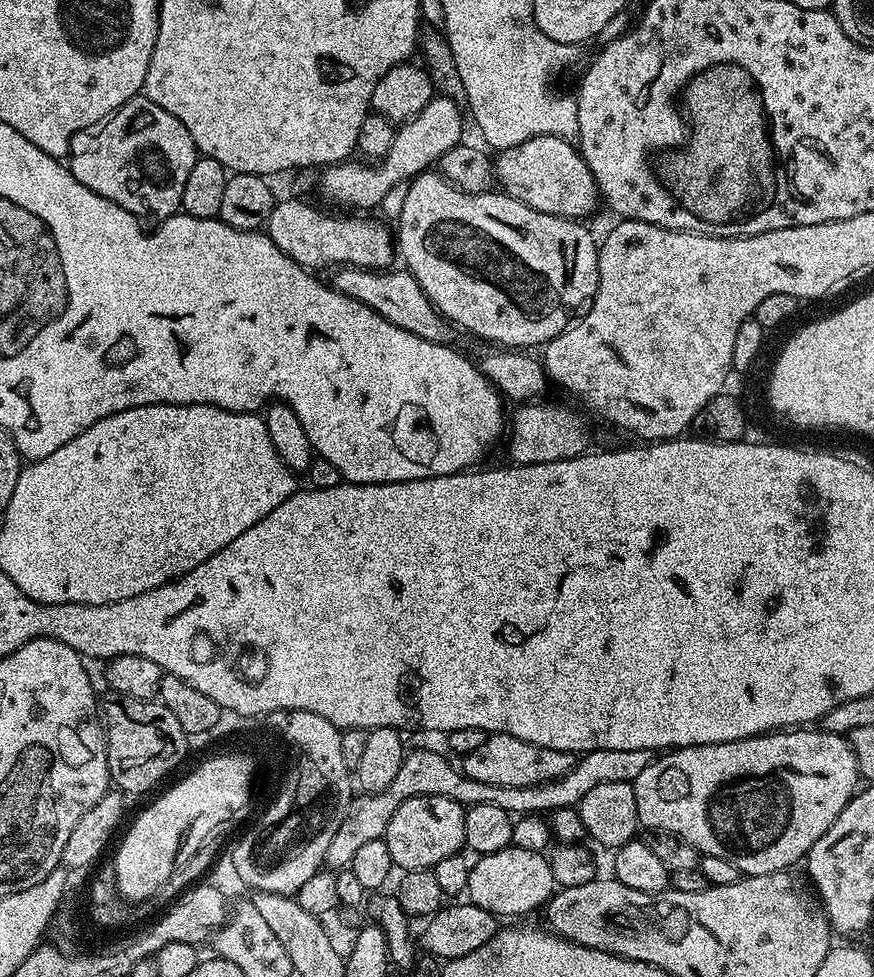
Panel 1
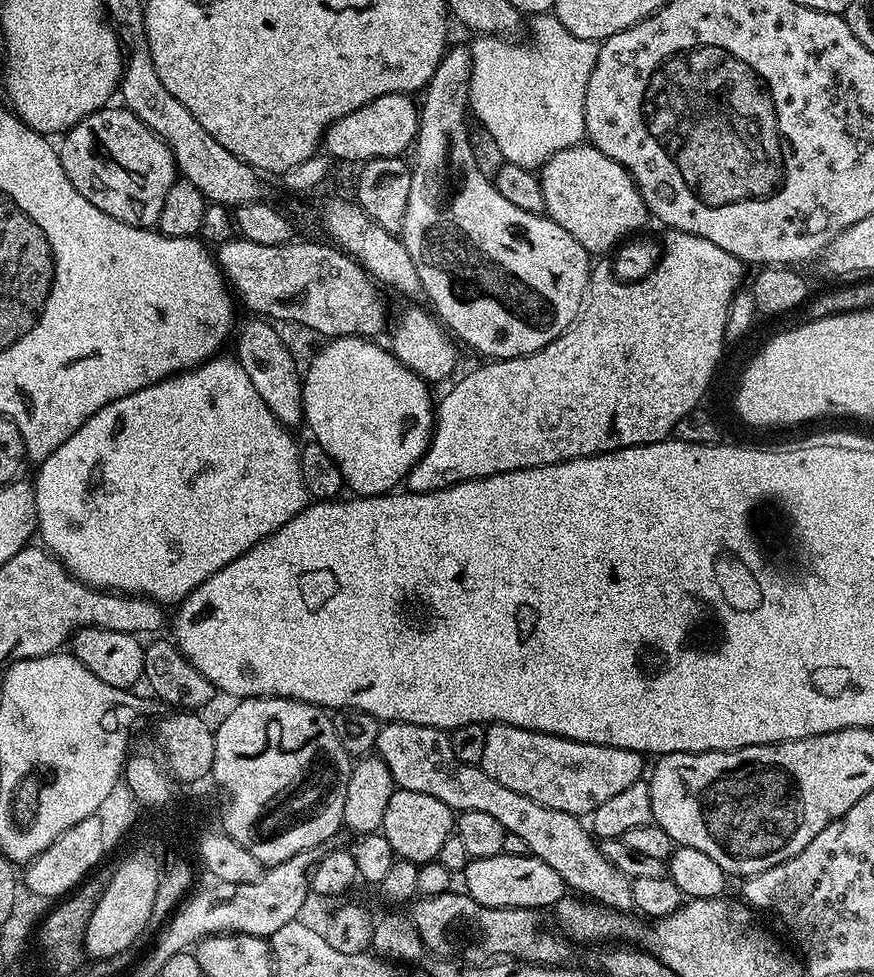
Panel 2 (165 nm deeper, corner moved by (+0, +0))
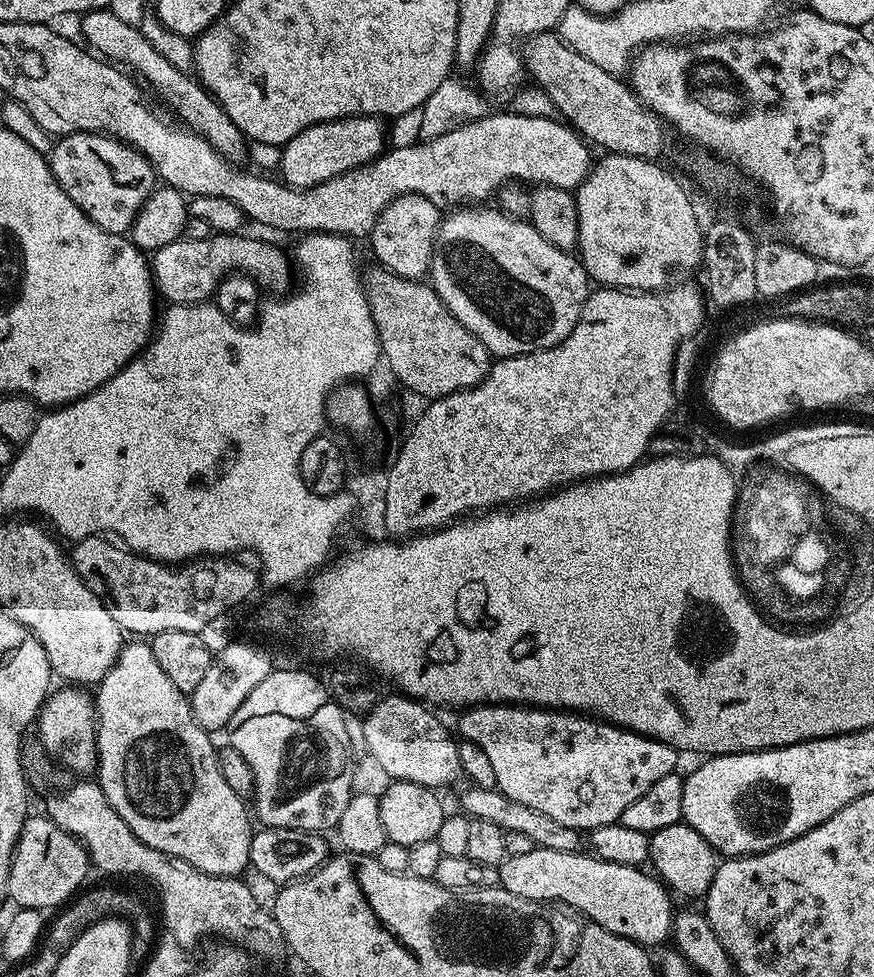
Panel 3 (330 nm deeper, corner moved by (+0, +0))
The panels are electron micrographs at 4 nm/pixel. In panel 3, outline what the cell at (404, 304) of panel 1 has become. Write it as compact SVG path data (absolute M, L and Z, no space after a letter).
M213 234L210 238L205 238L203 242L194 242L193 240L185 240L183 238L175 240L174 242L170 242L170 246L162 246L158 251L151 253L150 256L150 267L152 270L152 283L159 295L161 297L164 296L168 299L167 303L169 305L173 304L199 304L201 302L207 301L209 297L215 293L216 288L220 284L220 281L224 279L225 276L228 275L229 272L244 272L247 276L252 277L253 280L256 281L257 285L261 289L267 290L269 288L269 293L272 294L284 294L289 291L293 287L292 284L292 272L288 269L288 260L290 264L290 256L283 252L282 249L279 248L276 244L267 244L264 240L255 240L252 236L244 236L245 234Z

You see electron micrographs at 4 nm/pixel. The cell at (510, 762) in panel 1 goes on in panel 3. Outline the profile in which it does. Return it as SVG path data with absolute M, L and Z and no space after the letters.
M482 704L461 711L460 736L474 742L491 763L496 787L506 798L522 802L541 814L562 822L562 826L591 830L598 826L615 824L622 810L642 798L658 778L677 771L677 749L653 740L651 736L639 736L631 728L619 728L617 724L605 724L588 714L577 714L567 710L549 710L535 706L513 706L511 704Z

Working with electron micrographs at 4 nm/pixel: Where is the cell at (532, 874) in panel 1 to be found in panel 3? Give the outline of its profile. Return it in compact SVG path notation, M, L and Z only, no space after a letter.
M533 846L530 854L507 857L499 869L500 884L510 890L510 894L568 904L598 922L598 926L630 938L636 944L663 945L669 939L674 915L673 897L655 875L647 876L640 868L618 866L583 851L563 852Z

